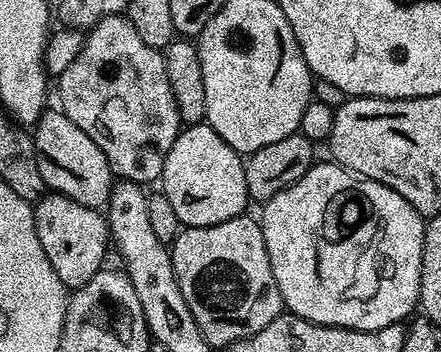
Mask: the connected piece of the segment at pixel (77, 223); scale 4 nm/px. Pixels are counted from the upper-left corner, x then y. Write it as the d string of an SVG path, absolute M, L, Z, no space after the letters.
M47 193L38 200L34 207L34 220L36 221L36 237L40 237L40 245L44 245L44 253L48 261L52 261L52 269L56 269L56 277L68 289L83 287L98 271L103 270L106 259L106 246L111 246L110 228L106 216L97 207L80 205L80 201L72 201L68 197L57 193Z

